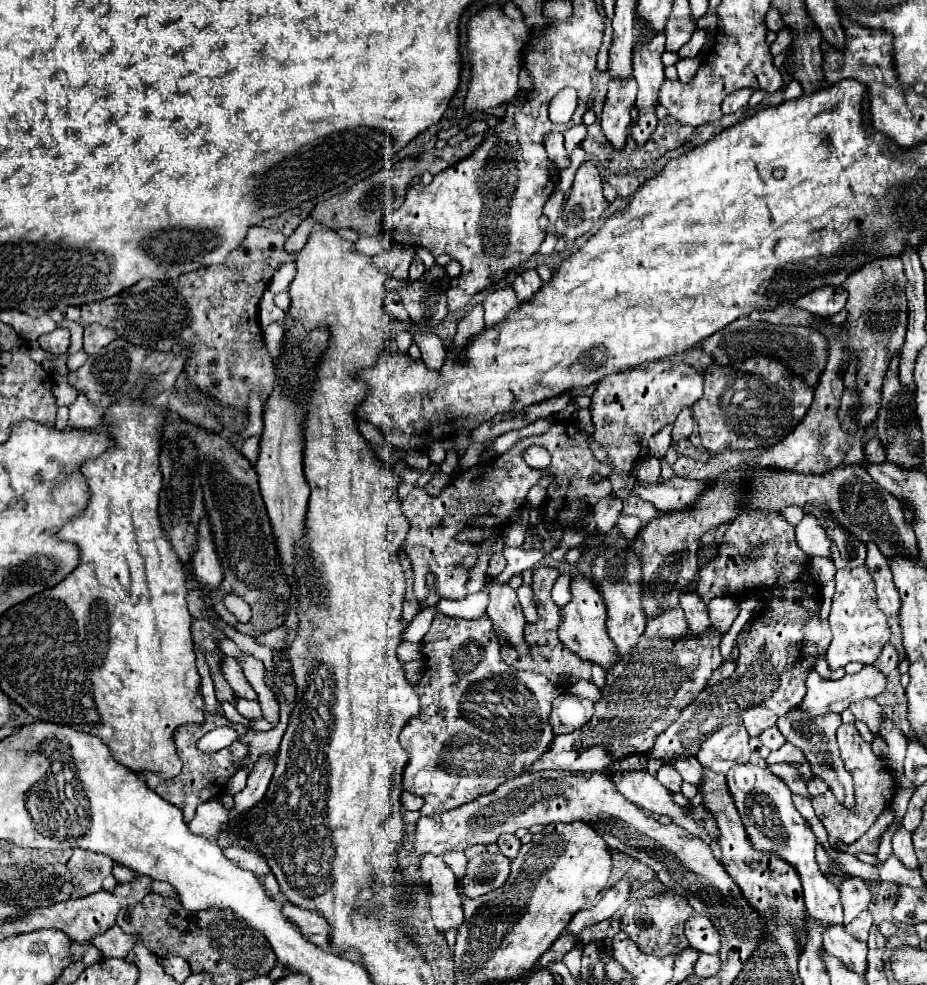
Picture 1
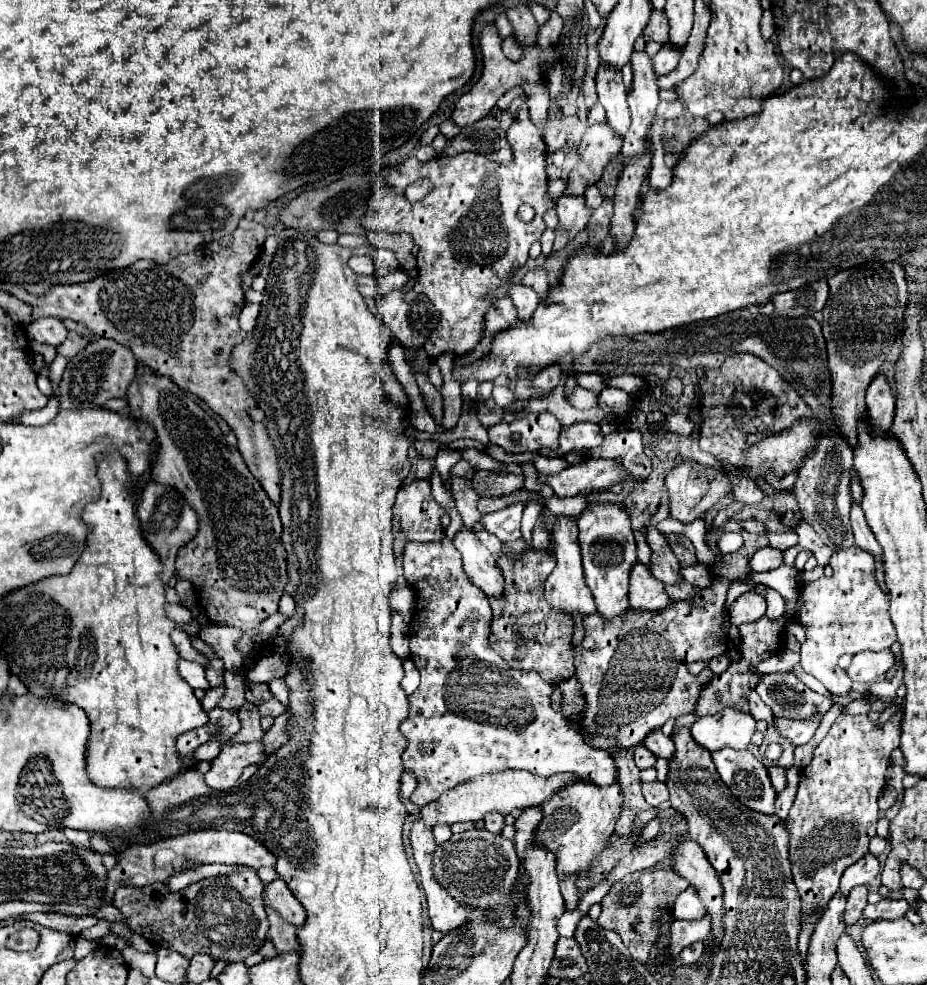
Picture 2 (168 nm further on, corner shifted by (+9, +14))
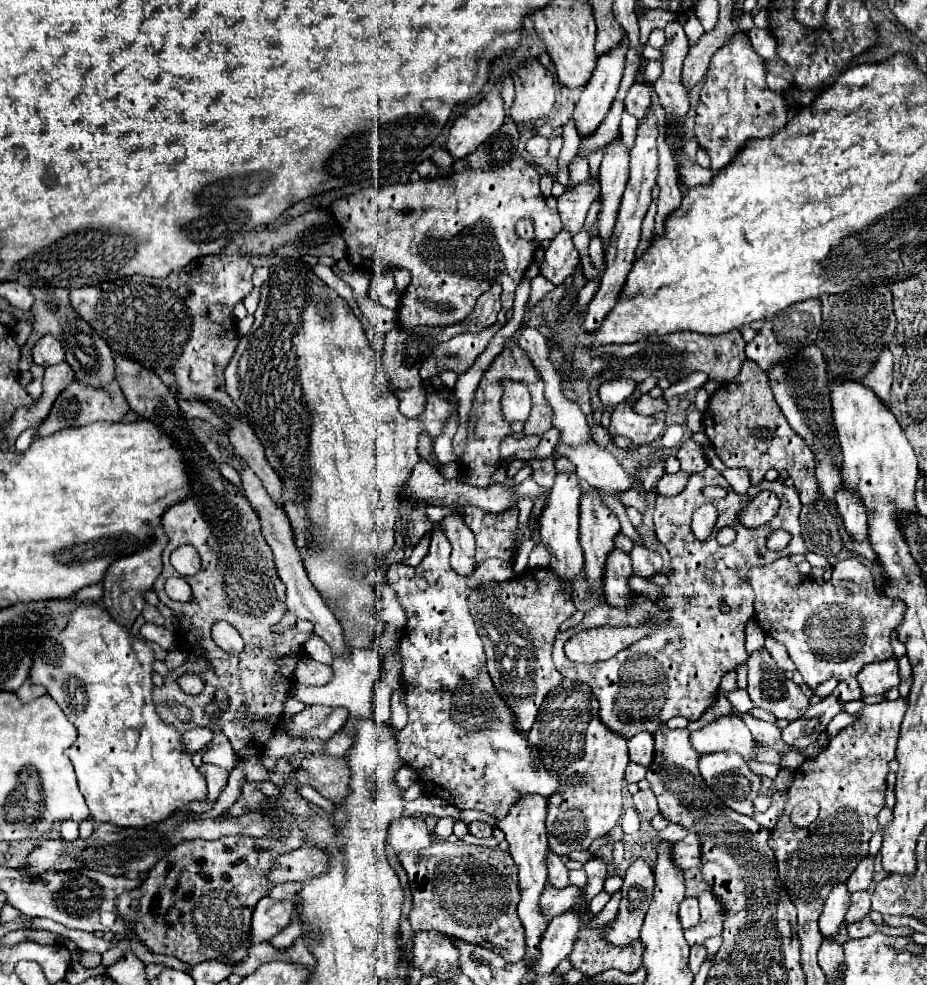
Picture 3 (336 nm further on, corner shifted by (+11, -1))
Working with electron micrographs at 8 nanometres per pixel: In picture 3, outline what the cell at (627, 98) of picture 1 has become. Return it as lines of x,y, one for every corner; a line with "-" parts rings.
588,179
566,189
558,197
558,211
562,217
562,229
576,235
584,227
584,219
588,215
590,205
600,197
600,183
596,179

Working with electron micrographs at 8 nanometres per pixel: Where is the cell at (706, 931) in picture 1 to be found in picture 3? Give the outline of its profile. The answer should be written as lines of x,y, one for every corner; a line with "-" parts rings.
686,897
686,899
680,903
678,917
680,917
680,923
682,923
684,929
686,929
686,927
694,927
694,925
698,925
698,921
700,921
698,899
696,899
696,897

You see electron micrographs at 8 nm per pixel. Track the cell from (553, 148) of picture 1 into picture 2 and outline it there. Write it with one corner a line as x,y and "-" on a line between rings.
486,26
482,30
480,46
482,46
482,54
484,54
484,72
482,72
480,80
474,84
474,88
470,92
466,92
464,96
460,96
460,100
458,100
458,104
456,104
454,112
452,112
452,122
458,128
464,128
464,126
470,126
470,124
482,120
484,116
488,116
496,108
498,98
502,98
510,88
520,86
524,90
526,98
530,100
530,116
532,116
532,122
536,126
538,124
546,124
548,122
550,96
548,96
548,88
546,88
544,80
542,80
542,74
538,72
540,46
538,44
532,46
533,49
526,51
525,56
522,56
518,62
512,62
502,52
502,38
498,36
496,26

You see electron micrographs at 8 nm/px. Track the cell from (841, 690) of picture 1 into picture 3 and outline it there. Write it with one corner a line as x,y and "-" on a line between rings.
894,657
886,661
870,663
858,673
856,679
860,683
862,695
884,695
886,691
890,691
892,687
898,687
900,683
898,663

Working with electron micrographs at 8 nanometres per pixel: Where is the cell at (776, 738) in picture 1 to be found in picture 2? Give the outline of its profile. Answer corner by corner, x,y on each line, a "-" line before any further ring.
756,692
748,694
748,706
750,706
750,712
756,720
766,720
768,724
772,722
772,710
762,702
762,698

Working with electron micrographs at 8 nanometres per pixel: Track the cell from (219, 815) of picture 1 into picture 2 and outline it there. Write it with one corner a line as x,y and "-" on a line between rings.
262,742
222,746
218,758
210,762
210,770
204,774
204,782
216,790
234,788
238,776
246,766
260,764
264,760
266,760
266,752

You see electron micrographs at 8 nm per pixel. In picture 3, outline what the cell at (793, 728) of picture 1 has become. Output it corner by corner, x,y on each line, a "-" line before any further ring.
766,649
754,651
754,655
748,657
748,695
754,703
754,707
762,707
776,715
776,719
800,719
810,709
810,699
806,693
784,675
784,671
774,663
774,659
768,655

